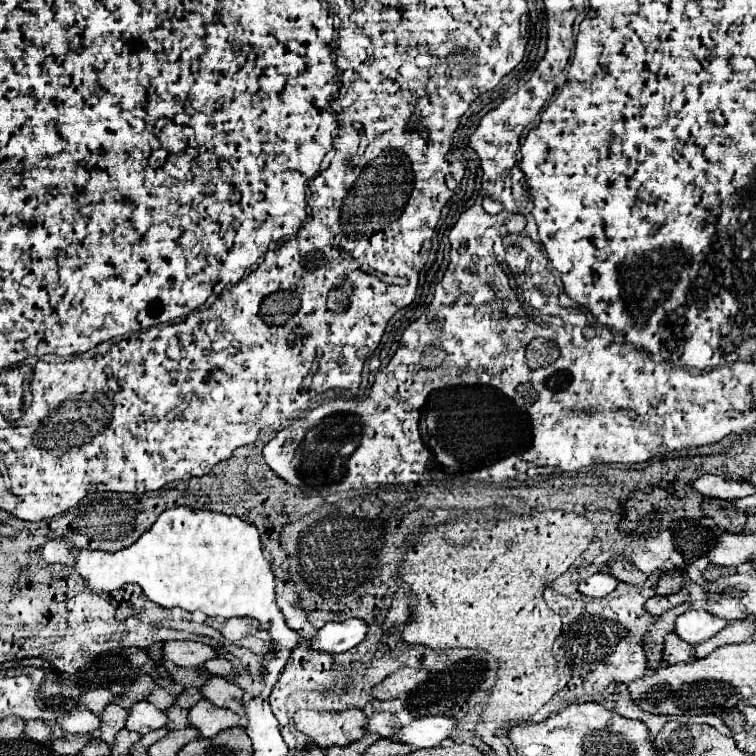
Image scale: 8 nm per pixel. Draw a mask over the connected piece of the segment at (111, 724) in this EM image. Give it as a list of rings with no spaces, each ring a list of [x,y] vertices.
[[[109,704],[105,706],[105,710],[101,712],[101,728],[99,728],[99,738],[107,744],[113,744],[115,734],[119,730],[125,728],[125,720],[127,720],[127,710],[123,710],[117,704]]]

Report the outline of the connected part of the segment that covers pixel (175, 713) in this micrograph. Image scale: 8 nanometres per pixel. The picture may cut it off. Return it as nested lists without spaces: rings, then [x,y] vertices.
[[[171,706],[171,708],[165,710],[165,714],[167,714],[167,726],[165,726],[165,728],[175,730],[175,728],[185,728],[185,726],[189,726],[189,724],[187,724],[187,710],[183,710],[183,708],[179,708],[179,706]]]

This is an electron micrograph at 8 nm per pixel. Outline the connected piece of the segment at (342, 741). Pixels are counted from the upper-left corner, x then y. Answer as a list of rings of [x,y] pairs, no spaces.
[[[347,708],[341,712],[317,712],[317,710],[297,710],[295,726],[299,732],[307,734],[319,748],[347,746],[365,734],[367,716],[357,708]]]

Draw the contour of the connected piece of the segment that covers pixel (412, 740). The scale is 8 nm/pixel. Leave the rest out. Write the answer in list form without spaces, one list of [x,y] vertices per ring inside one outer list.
[[[425,716],[413,720],[409,726],[397,730],[391,740],[409,744],[415,748],[433,748],[433,746],[445,746],[453,744],[449,734],[455,732],[457,720],[449,716]]]

